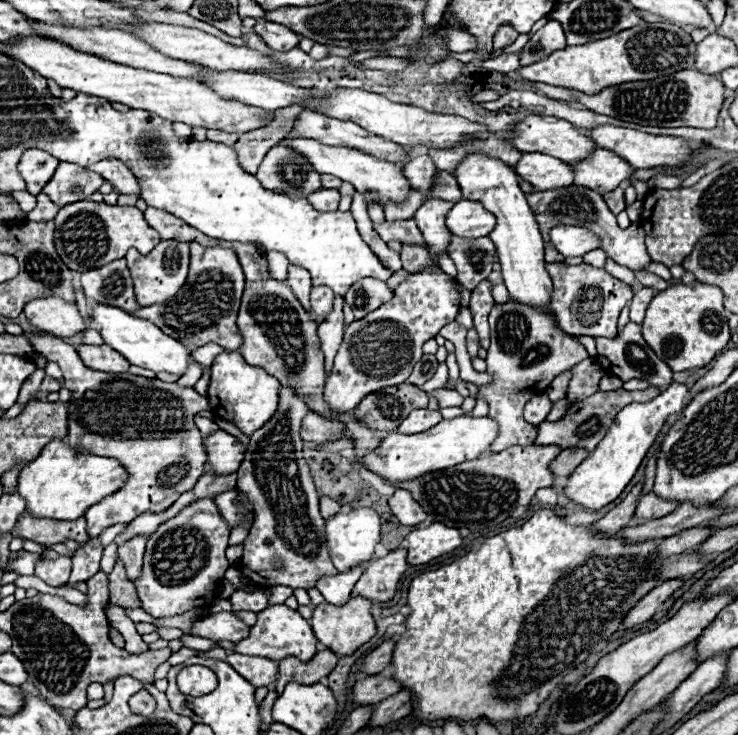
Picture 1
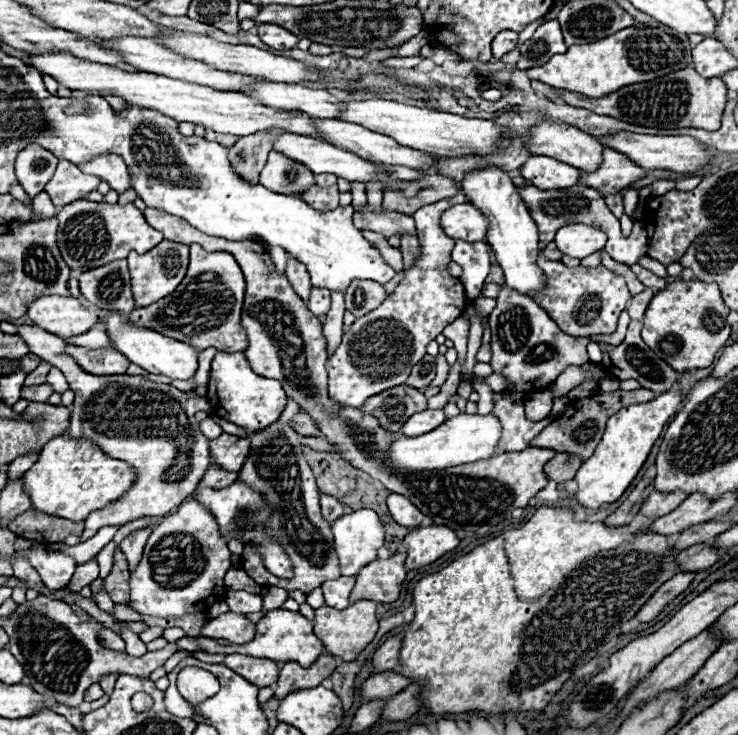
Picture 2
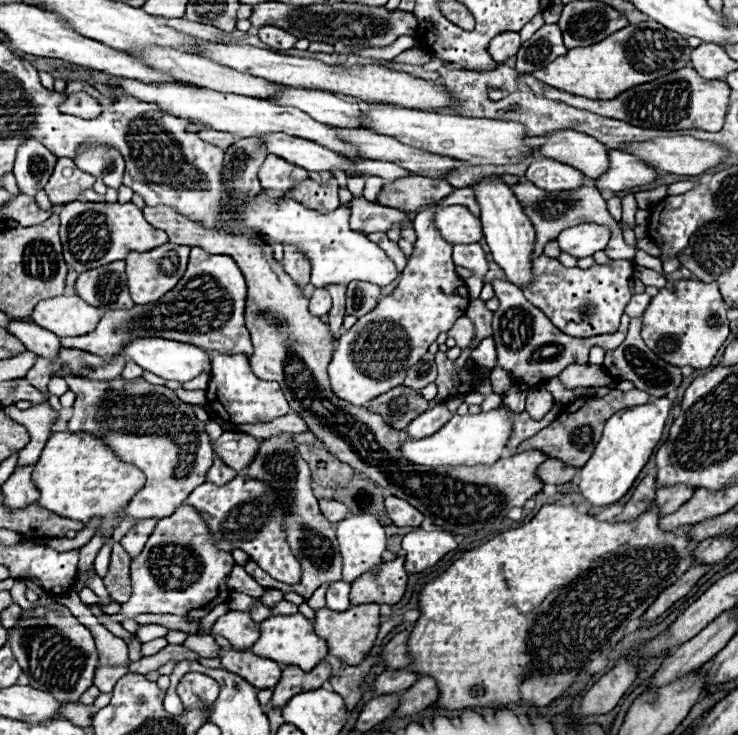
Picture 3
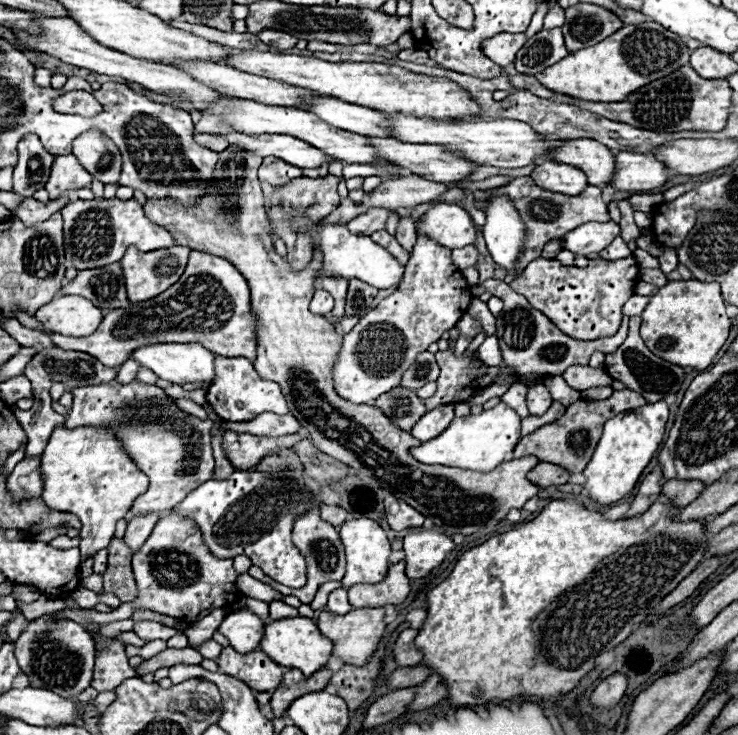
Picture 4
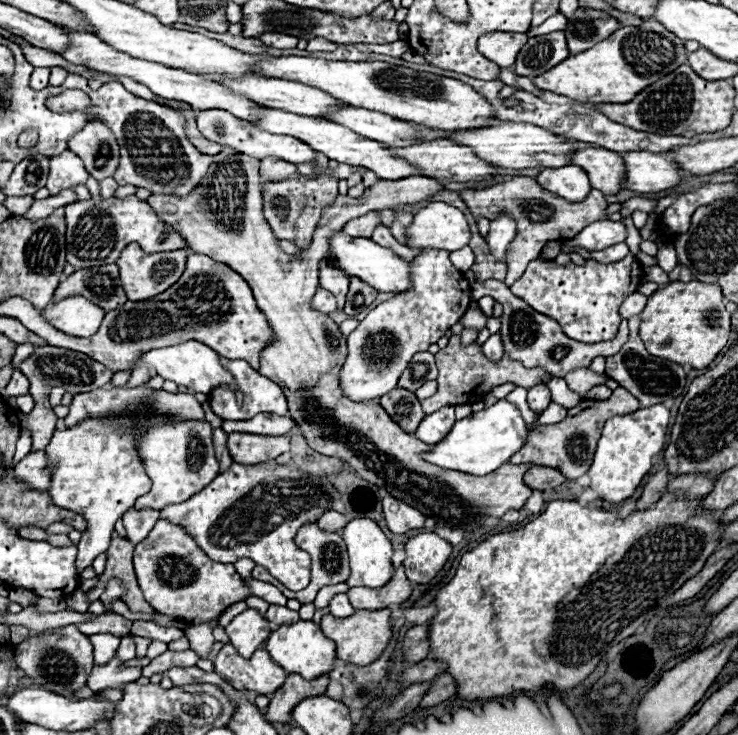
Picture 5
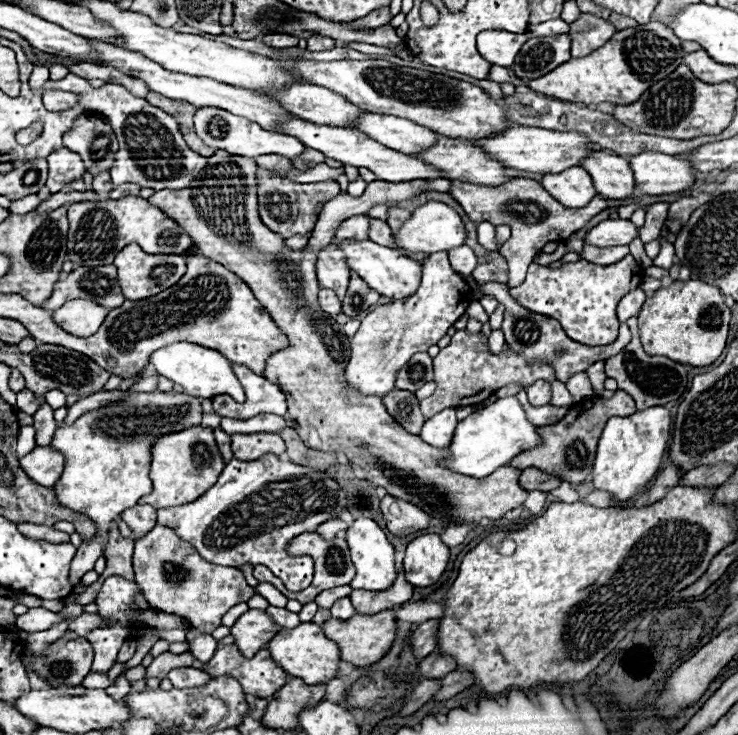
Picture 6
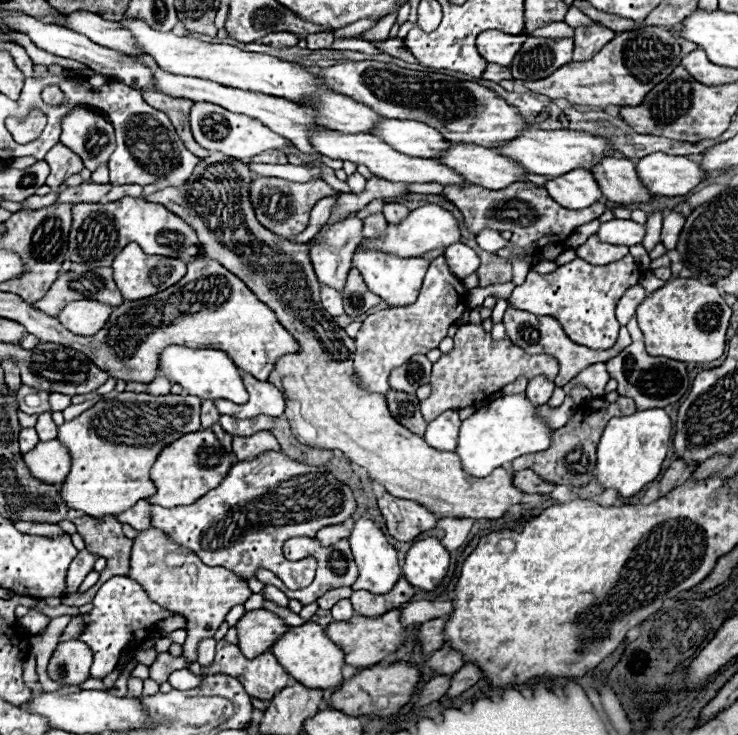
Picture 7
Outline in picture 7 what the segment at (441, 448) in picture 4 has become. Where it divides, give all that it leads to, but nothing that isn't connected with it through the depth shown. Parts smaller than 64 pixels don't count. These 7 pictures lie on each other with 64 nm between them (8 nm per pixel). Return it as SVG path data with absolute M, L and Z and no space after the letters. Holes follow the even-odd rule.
M510 394L490 402L488 406L474 412L470 418L462 420L456 446L462 470L476 478L484 478L492 474L494 468L512 462L518 456L546 450L550 446L548 434L552 432L552 428L544 426L542 420L536 418L534 408L536 406L526 398L526 394Z

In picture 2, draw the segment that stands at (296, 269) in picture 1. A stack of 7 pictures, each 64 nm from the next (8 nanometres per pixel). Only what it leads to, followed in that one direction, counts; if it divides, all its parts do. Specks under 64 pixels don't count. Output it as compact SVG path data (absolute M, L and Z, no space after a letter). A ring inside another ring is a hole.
M288 258L288 266L286 266L286 278L290 282L290 286L296 290L296 294L308 302L308 294L312 290L312 284L310 284L310 274L306 270L306 266L294 258Z

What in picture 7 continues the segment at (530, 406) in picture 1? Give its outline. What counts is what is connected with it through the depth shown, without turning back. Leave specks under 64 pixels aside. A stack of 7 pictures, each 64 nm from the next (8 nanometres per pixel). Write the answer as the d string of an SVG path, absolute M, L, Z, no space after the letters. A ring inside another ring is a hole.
M538 376L538 378L532 378L528 382L528 388L526 388L526 396L528 400L532 400L536 406L540 404L546 404L548 398L552 396L552 390L554 390L554 382L544 378L544 376Z

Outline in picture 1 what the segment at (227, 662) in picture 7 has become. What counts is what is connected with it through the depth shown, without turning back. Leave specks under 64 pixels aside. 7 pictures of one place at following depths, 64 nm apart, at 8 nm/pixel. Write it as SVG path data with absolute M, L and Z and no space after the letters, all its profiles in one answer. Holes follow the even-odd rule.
M230 654L226 658L226 662L238 672L242 674L252 686L260 688L260 686L268 686L276 680L276 672L278 666L276 662L272 662L270 658L260 658L260 656L244 656L244 654Z

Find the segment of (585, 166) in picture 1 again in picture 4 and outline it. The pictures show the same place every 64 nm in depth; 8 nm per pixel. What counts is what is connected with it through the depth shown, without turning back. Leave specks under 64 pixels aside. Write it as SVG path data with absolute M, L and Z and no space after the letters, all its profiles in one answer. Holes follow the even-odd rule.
M624 150L618 152L614 158L616 168L610 186L616 190L648 192L652 188L660 188L670 178L668 168L650 154Z

